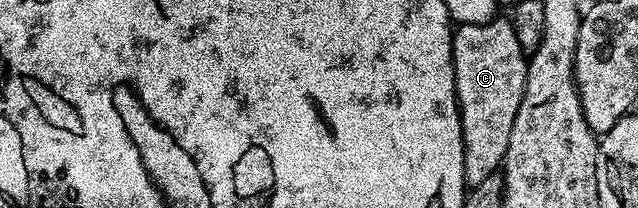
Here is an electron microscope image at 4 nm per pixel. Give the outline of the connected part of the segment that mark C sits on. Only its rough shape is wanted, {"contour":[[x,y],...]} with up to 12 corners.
{"contour":[[512,19],[453,34],[465,183],[505,163],[527,57]]}

